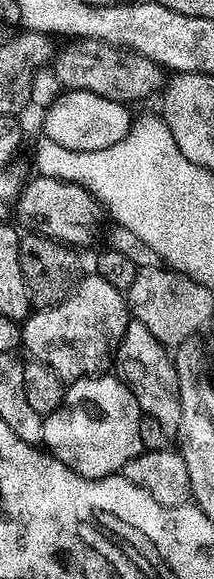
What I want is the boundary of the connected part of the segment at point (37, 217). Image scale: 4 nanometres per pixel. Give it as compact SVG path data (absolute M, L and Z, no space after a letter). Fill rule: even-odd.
M38 176L27 183L17 202L19 211L26 220L35 224L37 231L44 236L51 236L62 244L79 246L86 244L94 236L94 223L98 220L100 205L90 192L78 184L64 182L56 178Z

